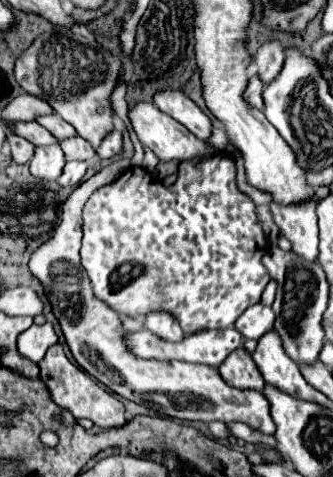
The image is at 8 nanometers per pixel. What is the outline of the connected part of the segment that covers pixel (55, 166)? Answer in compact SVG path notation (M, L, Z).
M45 146L45 148L35 148L35 156L31 160L31 174L39 180L55 182L65 166L65 156L59 146Z

